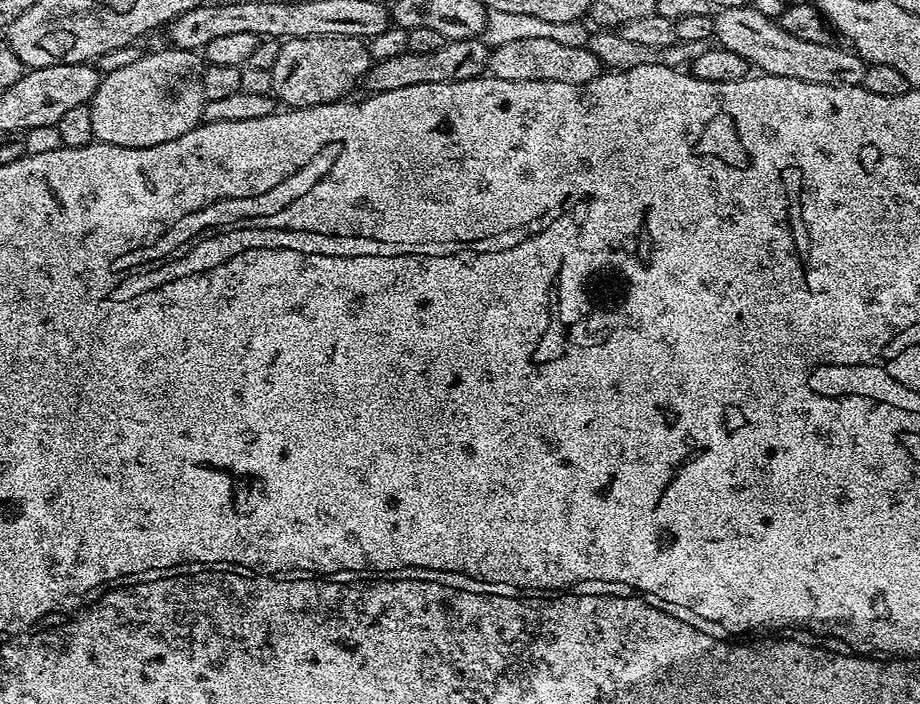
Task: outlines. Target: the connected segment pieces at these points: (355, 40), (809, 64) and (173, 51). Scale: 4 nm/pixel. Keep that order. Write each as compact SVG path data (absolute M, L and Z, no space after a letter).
M311 36L285 40L272 73L272 96L288 108L309 108L343 101L373 66L367 43L357 36Z
M750 6L743 8L721 8L714 16L714 40L734 54L742 54L753 69L766 76L798 78L798 82L814 82L822 86L861 86L868 64L851 47L839 48L835 42L819 44L806 42L806 38L794 38L782 30L779 22L758 14Z
M167 46L160 52L145 51L130 66L103 73L90 105L96 140L123 148L149 148L177 140L195 128L206 103L202 90L205 67L196 52Z

